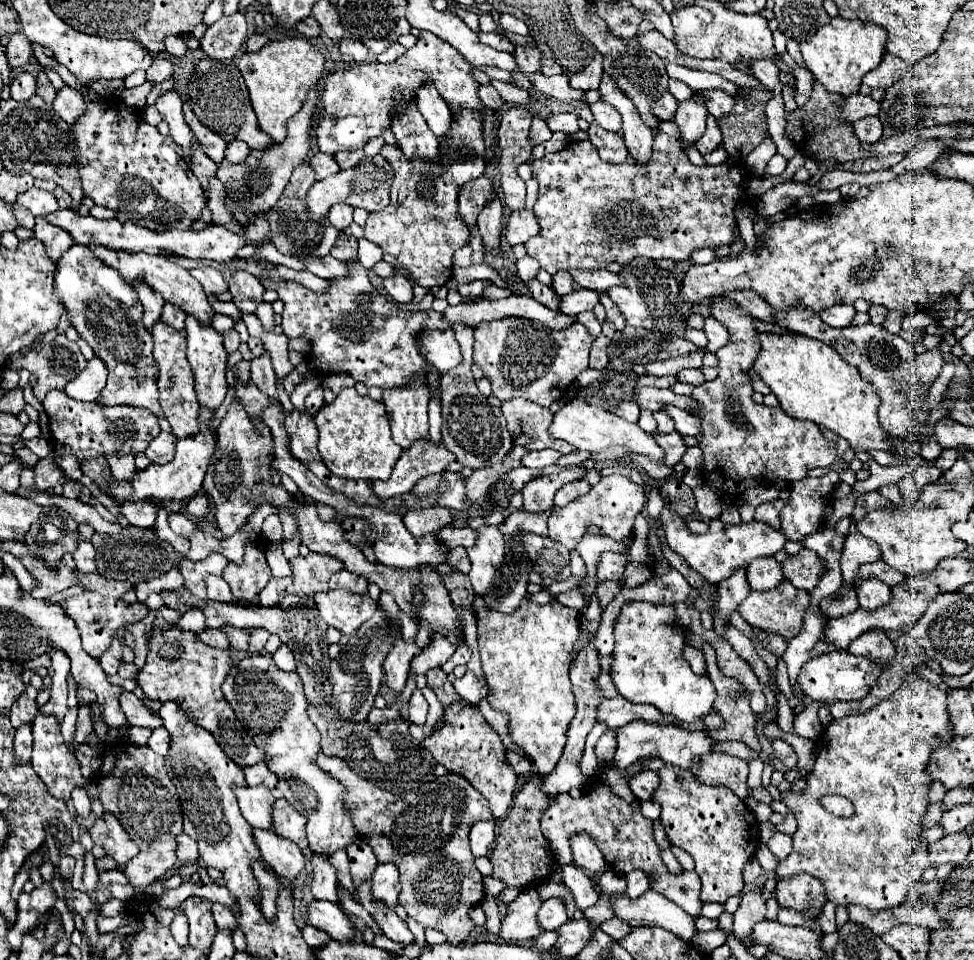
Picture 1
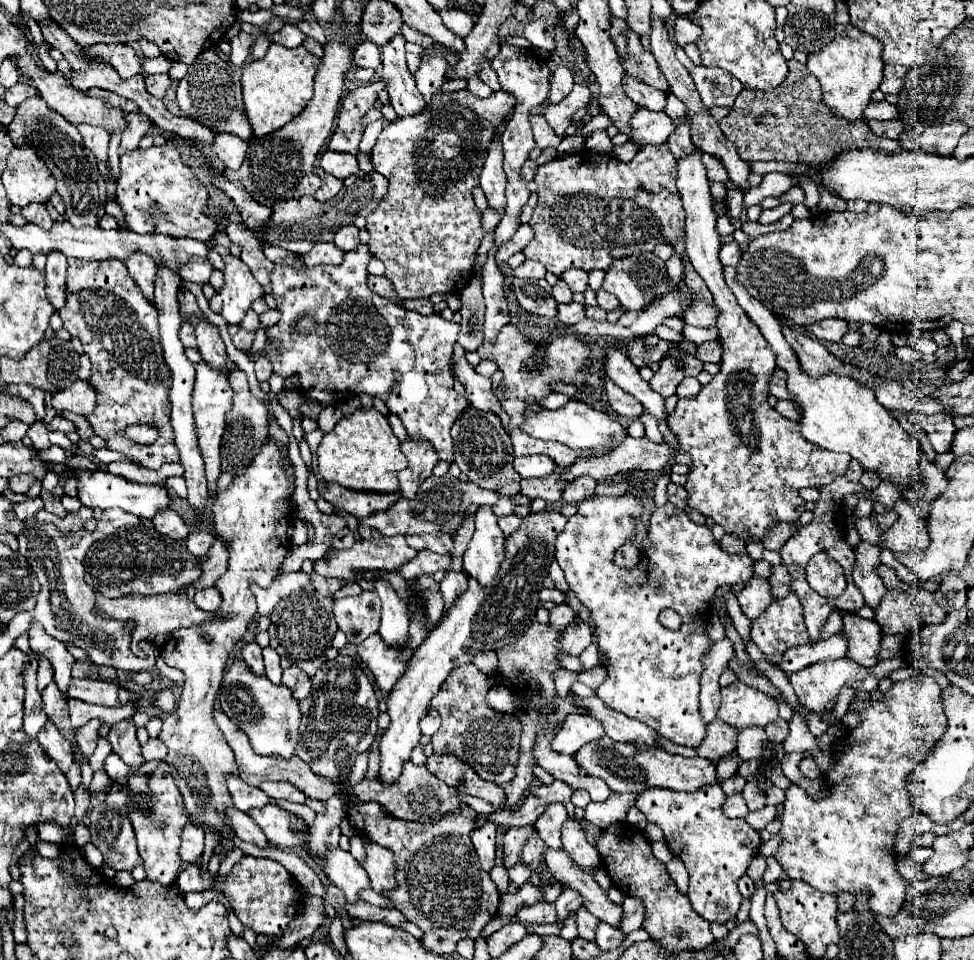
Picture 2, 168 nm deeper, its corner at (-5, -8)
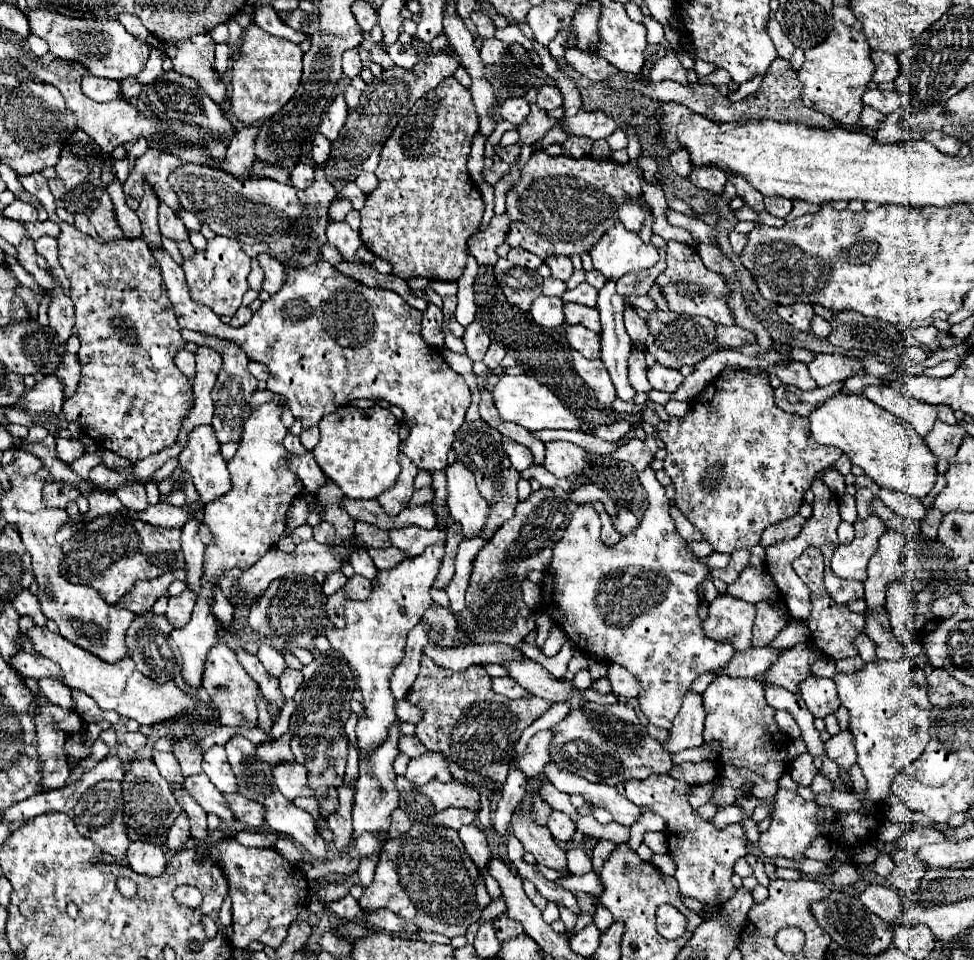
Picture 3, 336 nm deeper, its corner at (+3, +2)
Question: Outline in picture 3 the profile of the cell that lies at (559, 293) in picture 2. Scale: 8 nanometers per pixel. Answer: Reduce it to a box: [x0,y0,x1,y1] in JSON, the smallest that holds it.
[543,277,567,297]

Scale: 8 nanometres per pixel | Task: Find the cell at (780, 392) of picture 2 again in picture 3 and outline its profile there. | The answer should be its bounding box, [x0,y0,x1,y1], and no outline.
[767,361,817,391]

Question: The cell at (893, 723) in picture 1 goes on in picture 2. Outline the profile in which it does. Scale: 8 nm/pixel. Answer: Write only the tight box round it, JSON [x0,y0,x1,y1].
[773,675,947,915]

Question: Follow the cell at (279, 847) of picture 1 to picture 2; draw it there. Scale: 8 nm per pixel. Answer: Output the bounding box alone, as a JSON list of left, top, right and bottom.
[225,807,269,847]

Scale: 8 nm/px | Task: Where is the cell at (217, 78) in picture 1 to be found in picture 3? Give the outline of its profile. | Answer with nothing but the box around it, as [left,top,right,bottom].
[165,33,227,109]

